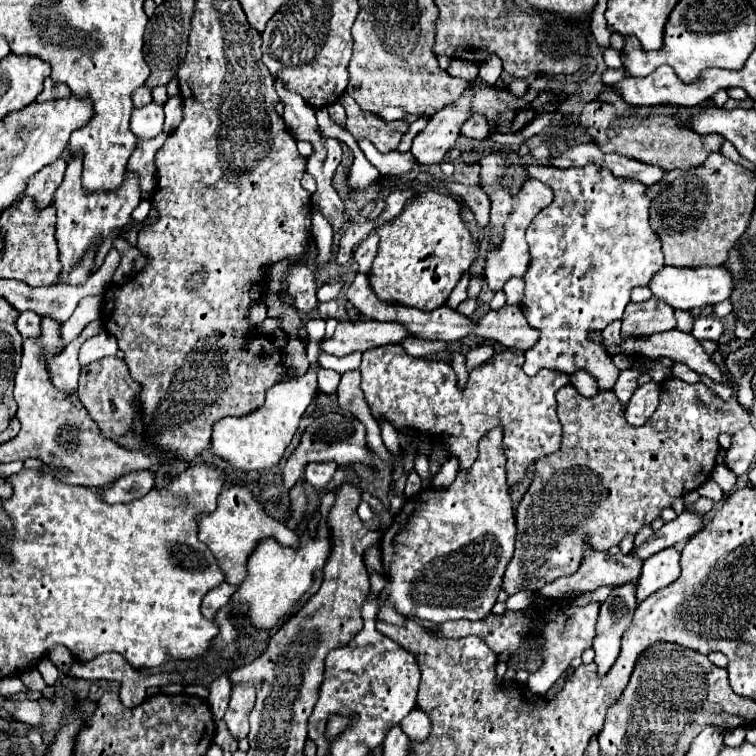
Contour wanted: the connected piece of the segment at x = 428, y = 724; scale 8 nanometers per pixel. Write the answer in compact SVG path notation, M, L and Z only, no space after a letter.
M414 708L414 710L400 722L400 726L402 726L404 734L408 734L410 740L416 742L416 744L424 742L424 740L430 736L430 732L432 732L432 720L430 720L430 716L428 716L424 710L420 710L420 708Z

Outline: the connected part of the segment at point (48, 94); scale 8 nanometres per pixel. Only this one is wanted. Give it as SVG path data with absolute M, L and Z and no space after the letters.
M46 78L44 82L44 90L38 94L38 102L50 102L50 100L62 100L62 98L68 98L72 96L68 84L62 84L62 82L54 82L52 78Z

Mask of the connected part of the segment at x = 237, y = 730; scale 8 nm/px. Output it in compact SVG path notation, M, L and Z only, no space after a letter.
M246 684L232 686L232 696L230 696L228 710L224 714L224 722L236 740L248 736L248 714L254 708L254 698L256 692L252 686Z

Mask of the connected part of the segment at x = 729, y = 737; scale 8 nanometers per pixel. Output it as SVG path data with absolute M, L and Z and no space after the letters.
M740 726L740 728L734 728L734 730L730 730L730 732L726 732L726 738L724 738L724 744L726 746L740 746L740 744L744 744L746 742L746 730L748 730L748 726Z

